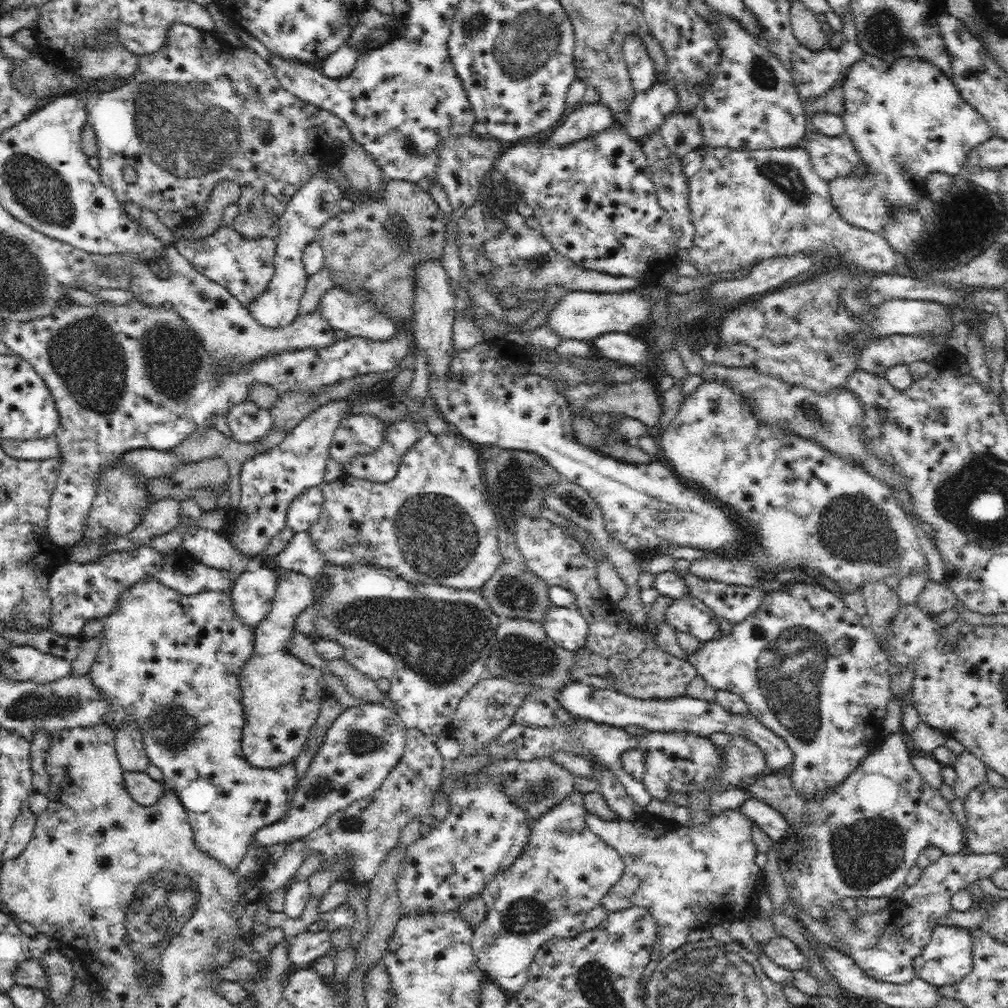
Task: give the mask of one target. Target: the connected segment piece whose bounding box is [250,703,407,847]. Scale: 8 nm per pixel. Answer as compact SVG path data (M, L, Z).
M366 703L344 709L328 729L316 757L299 780L284 819L262 827L253 834L250 843L263 847L288 844L319 829L337 810L345 809L354 801L370 799L396 763L402 760L406 731L407 726L397 711L382 703Z

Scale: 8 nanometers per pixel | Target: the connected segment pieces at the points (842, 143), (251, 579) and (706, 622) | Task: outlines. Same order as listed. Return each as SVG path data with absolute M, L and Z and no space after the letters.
M818 131L811 136L805 134L799 141L798 148L809 154L816 174L828 182L849 175L864 177L868 173L869 168L862 161L859 151L845 131L835 137L826 136Z
M262 564L254 572L246 571L237 575L230 593L234 613L244 625L254 629L270 613L278 581L279 575L276 574L276 568L268 564Z
M693 595L673 600L666 610L666 621L677 632L693 634L701 644L713 640L719 631L719 619L714 612Z

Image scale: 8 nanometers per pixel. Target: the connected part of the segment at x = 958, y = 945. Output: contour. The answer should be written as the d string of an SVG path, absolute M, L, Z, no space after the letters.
M937 925L924 945L920 978L938 987L960 982L972 970L973 944L968 929Z

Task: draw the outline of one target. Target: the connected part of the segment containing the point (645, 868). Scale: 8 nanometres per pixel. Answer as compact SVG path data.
M730 809L724 810L724 812L718 813L710 818L708 822L704 822L704 824L700 824L700 826L689 826L680 825L680 828L676 828L676 830L672 830L672 826L675 826L677 823L671 819L664 818L663 816L652 814L646 810L642 811L641 814L648 814L648 818L660 818L660 822L664 822L664 826L668 826L668 830L664 832L662 828L660 828L660 824L654 820L654 824L650 826L650 820L648 822L644 822L644 828L640 826L636 826L634 821L627 821L624 819L614 819L614 820L606 820L600 817L600 815L588 813L586 817L586 822L588 823L588 828L595 832L608 846L611 846L613 849L616 849L620 856L623 858L625 862L625 869L623 870L622 876L620 880L616 882L614 886L609 890L606 897L603 899L601 906L603 906L608 913L610 912L618 912L620 910L624 910L626 908L630 908L632 906L644 907L647 911L652 915L652 918L655 920L657 926L657 939L652 946L652 952L650 952L650 960L661 960L662 958L666 958L668 954L674 952L677 948L684 946L684 944L688 943L688 934L692 932L692 930L696 930L698 928L711 927L716 924L726 924L733 918L749 918L756 916L758 913L758 898L760 894L760 889L762 886L762 869L755 863L756 860L756 845L752 842L752 825L753 820L748 817L748 815L742 813L740 809Z

